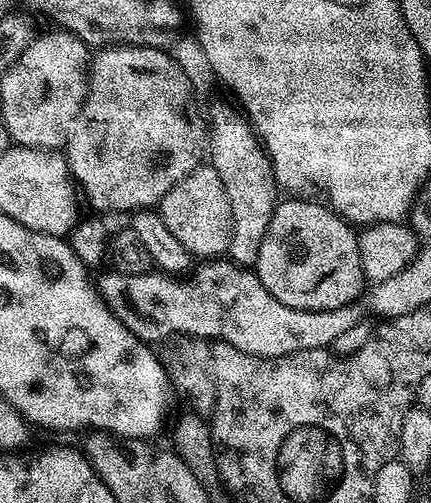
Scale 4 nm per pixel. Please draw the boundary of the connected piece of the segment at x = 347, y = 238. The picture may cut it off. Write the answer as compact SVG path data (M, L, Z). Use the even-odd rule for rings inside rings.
M282 199L271 214L271 222L267 222L255 271L259 282L283 306L316 312L335 310L360 301L366 291L359 236L354 225L321 204L313 200Z

